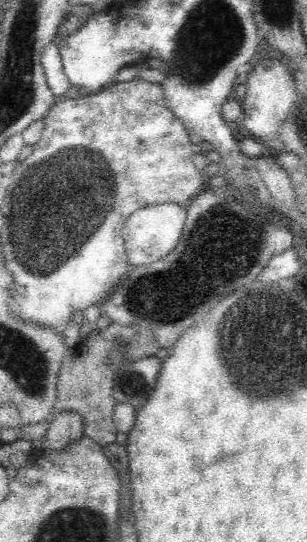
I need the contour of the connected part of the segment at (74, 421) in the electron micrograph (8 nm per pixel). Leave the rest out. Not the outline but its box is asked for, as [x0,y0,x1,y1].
[41,412,83,449]

